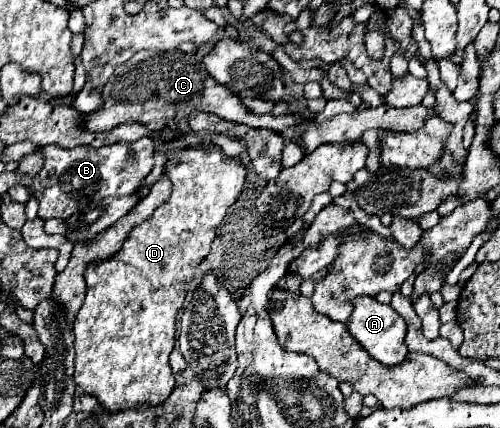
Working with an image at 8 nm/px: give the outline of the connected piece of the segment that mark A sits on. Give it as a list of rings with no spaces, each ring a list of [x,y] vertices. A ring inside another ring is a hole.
[[[355,297],[353,301],[353,315],[349,317],[347,323],[349,333],[355,337],[355,341],[359,345],[363,345],[363,349],[377,359],[383,365],[397,365],[407,357],[407,347],[405,347],[405,321],[403,317],[399,317],[399,313],[395,313],[395,309],[391,309],[391,305],[379,303],[375,297]]]

